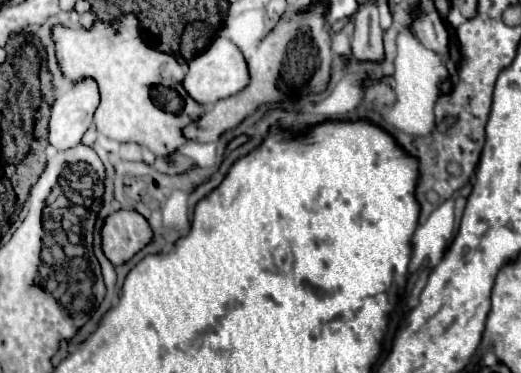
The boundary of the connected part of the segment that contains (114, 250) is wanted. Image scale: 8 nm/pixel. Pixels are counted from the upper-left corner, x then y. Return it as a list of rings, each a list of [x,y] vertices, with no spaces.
[[[131,209],[111,213],[101,227],[101,249],[113,265],[131,259],[151,241],[153,233],[143,215]]]

